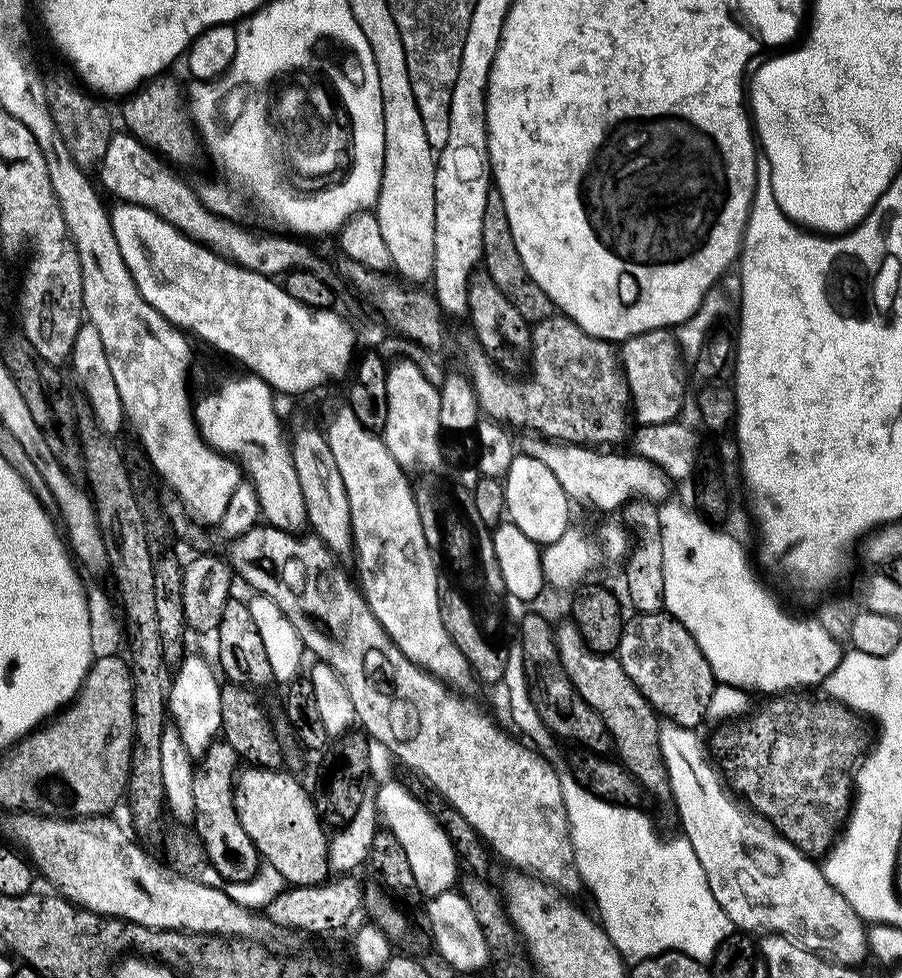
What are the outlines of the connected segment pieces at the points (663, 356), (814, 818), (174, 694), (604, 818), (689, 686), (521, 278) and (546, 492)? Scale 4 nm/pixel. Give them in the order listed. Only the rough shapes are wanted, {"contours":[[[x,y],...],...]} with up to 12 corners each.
{"contours":[[[671,329],[632,336],[620,357],[635,421],[673,421],[682,402]],[[773,695],[716,740],[724,784],[824,854],[850,811],[857,713]],[[185,655],[167,689],[179,741],[196,758],[222,726],[217,669]],[[558,774],[577,875],[630,962],[732,925],[689,840]],[[663,610],[625,623],[615,650],[652,711],[699,729],[718,682]],[[488,194],[483,271],[524,320],[554,315],[552,299],[514,246],[502,198]],[[513,455],[502,477],[511,523],[537,546],[569,531],[570,499],[542,464]]]}

